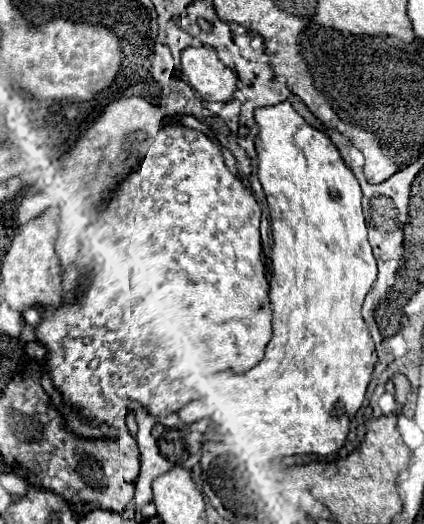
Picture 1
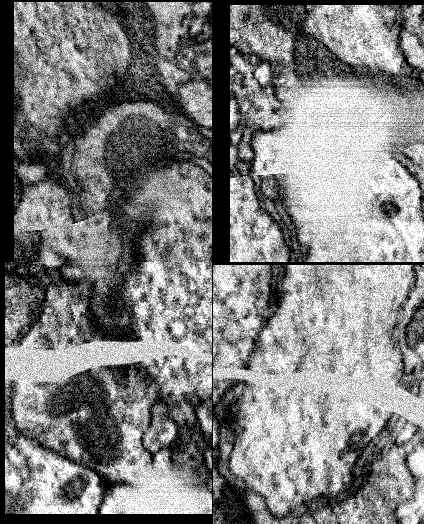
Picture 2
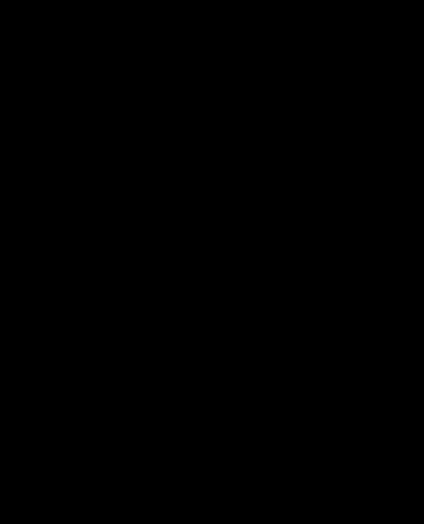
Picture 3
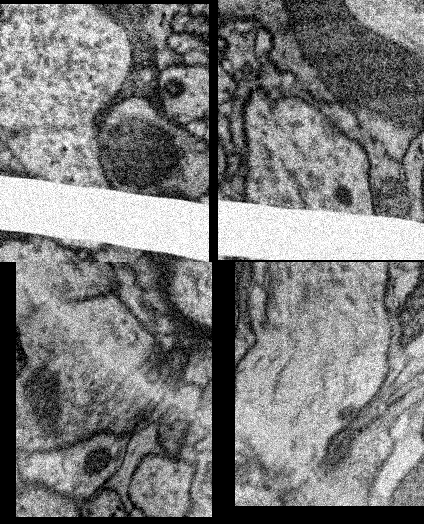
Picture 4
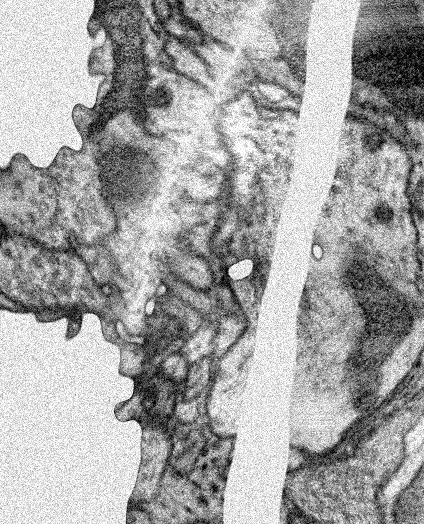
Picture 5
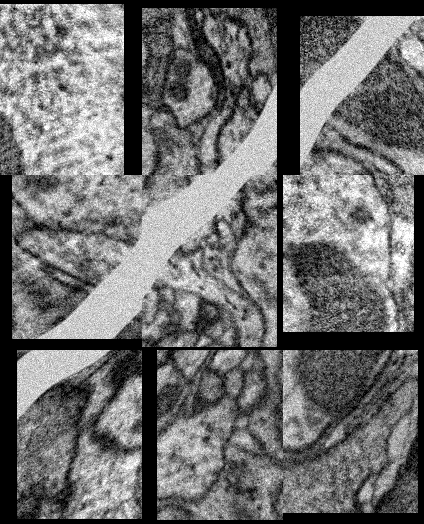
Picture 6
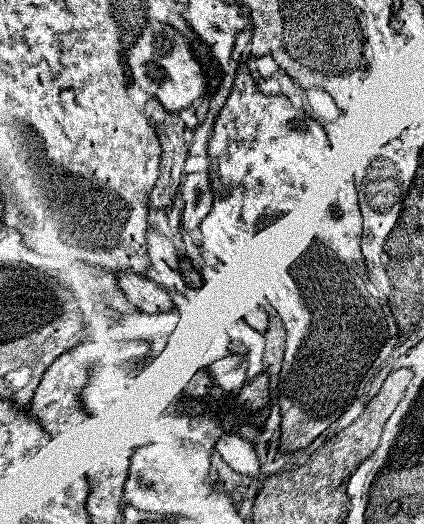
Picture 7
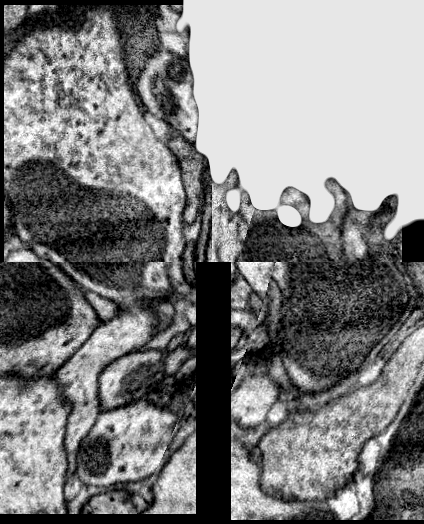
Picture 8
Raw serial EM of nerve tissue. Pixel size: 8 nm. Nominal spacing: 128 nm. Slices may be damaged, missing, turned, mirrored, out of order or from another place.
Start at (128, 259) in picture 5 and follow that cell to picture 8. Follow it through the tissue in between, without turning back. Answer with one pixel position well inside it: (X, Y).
(191, 160)

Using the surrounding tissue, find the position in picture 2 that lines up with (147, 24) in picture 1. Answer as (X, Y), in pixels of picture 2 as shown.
(152, 32)

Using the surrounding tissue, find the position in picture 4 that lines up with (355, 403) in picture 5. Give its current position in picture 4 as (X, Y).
(330, 408)

